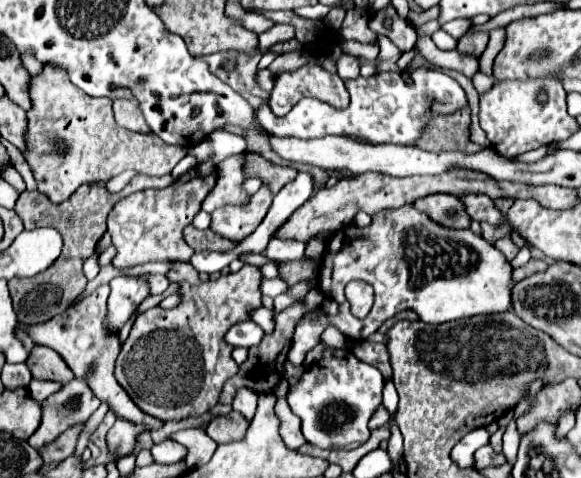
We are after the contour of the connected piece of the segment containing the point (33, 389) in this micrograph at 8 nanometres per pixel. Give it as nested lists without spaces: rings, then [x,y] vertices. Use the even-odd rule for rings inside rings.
[[[32,378],[32,384],[30,384],[30,394],[32,398],[37,401],[37,399],[46,399],[48,396],[52,396],[54,392],[60,390],[60,382],[52,382],[52,380],[36,380]]]

